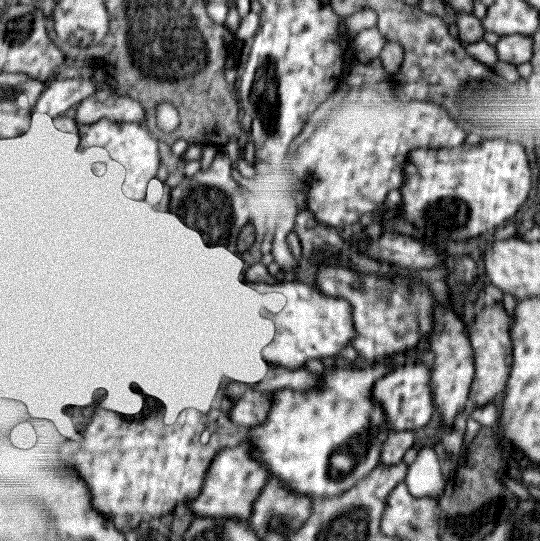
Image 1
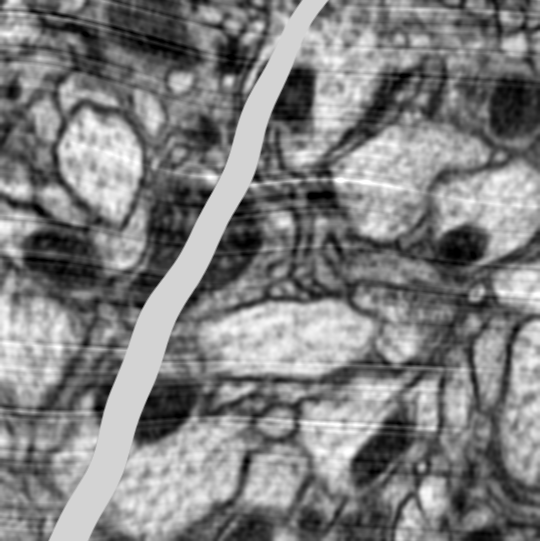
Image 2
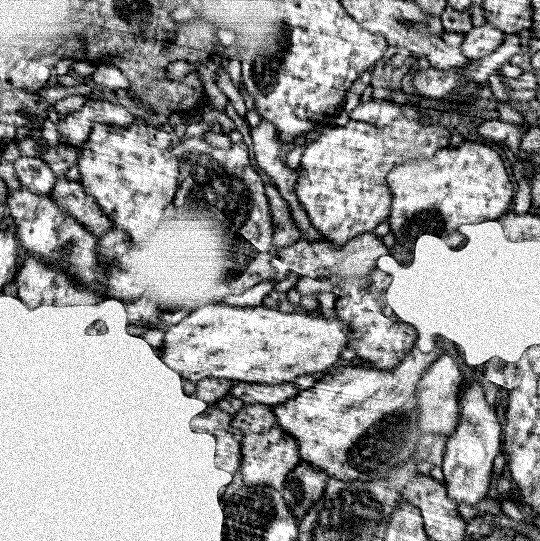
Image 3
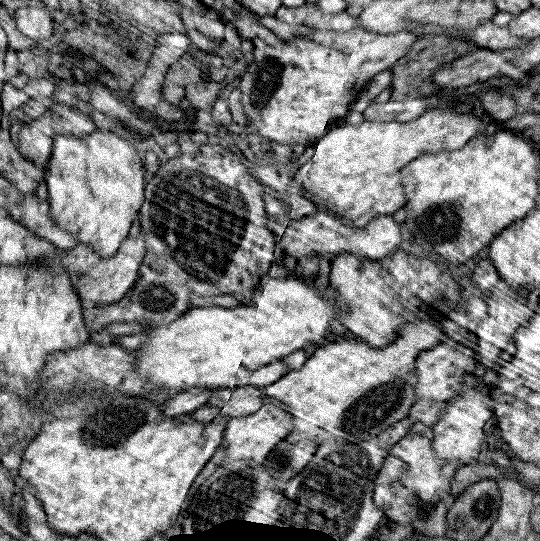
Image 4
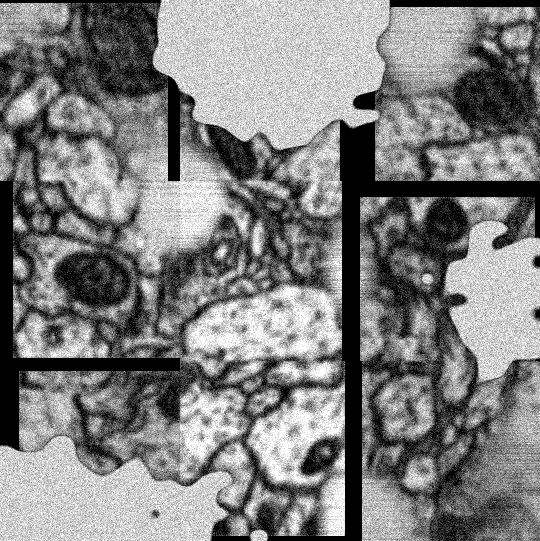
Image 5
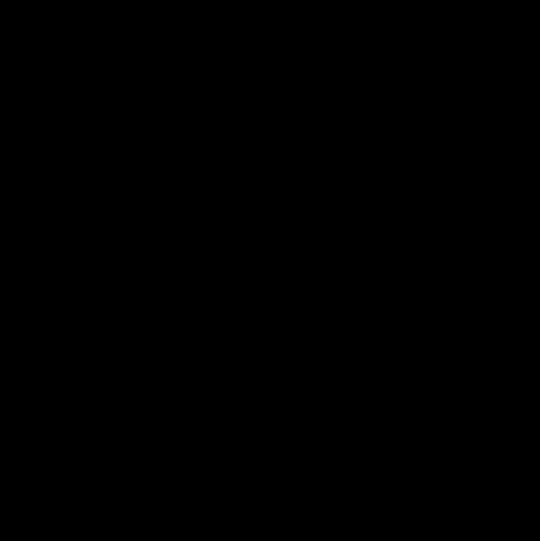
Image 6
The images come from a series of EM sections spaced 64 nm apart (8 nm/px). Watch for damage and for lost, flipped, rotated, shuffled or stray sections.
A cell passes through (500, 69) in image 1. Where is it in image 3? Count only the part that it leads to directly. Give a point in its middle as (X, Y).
(501, 92)

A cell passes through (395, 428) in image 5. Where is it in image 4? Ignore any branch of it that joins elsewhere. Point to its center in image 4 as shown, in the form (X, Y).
(442, 369)

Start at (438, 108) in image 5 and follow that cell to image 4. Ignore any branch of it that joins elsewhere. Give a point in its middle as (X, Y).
(353, 167)

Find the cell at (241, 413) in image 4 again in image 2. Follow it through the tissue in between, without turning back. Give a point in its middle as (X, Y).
(280, 422)

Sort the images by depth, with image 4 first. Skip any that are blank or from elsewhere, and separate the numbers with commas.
4, 3, 2, 1, 5

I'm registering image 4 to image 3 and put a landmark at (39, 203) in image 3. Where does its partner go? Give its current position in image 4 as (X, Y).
(9, 226)

